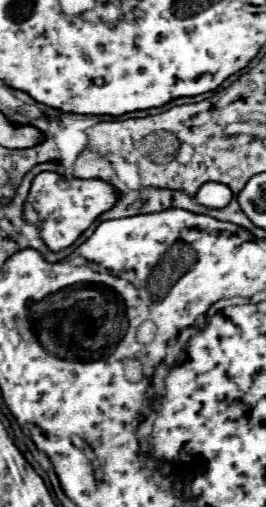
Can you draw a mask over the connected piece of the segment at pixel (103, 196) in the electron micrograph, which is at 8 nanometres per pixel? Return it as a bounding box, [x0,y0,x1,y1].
[28,173,120,251]

